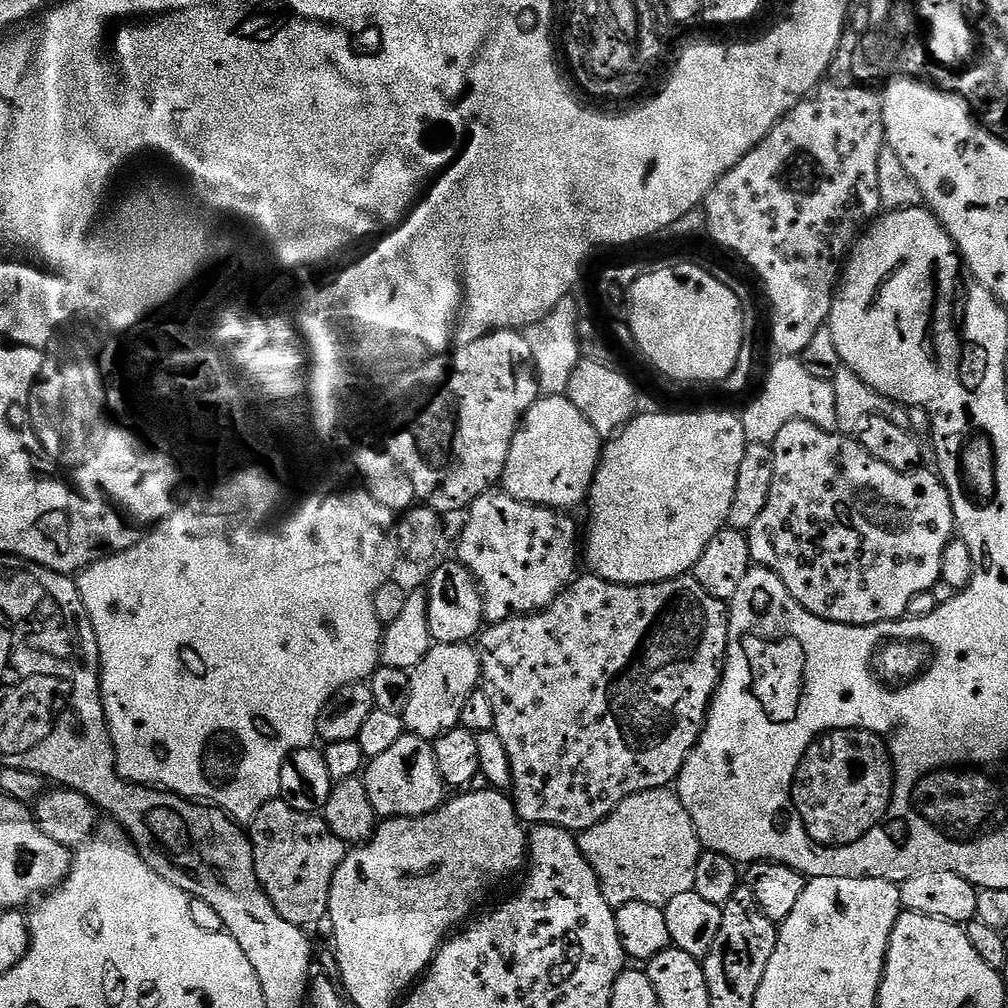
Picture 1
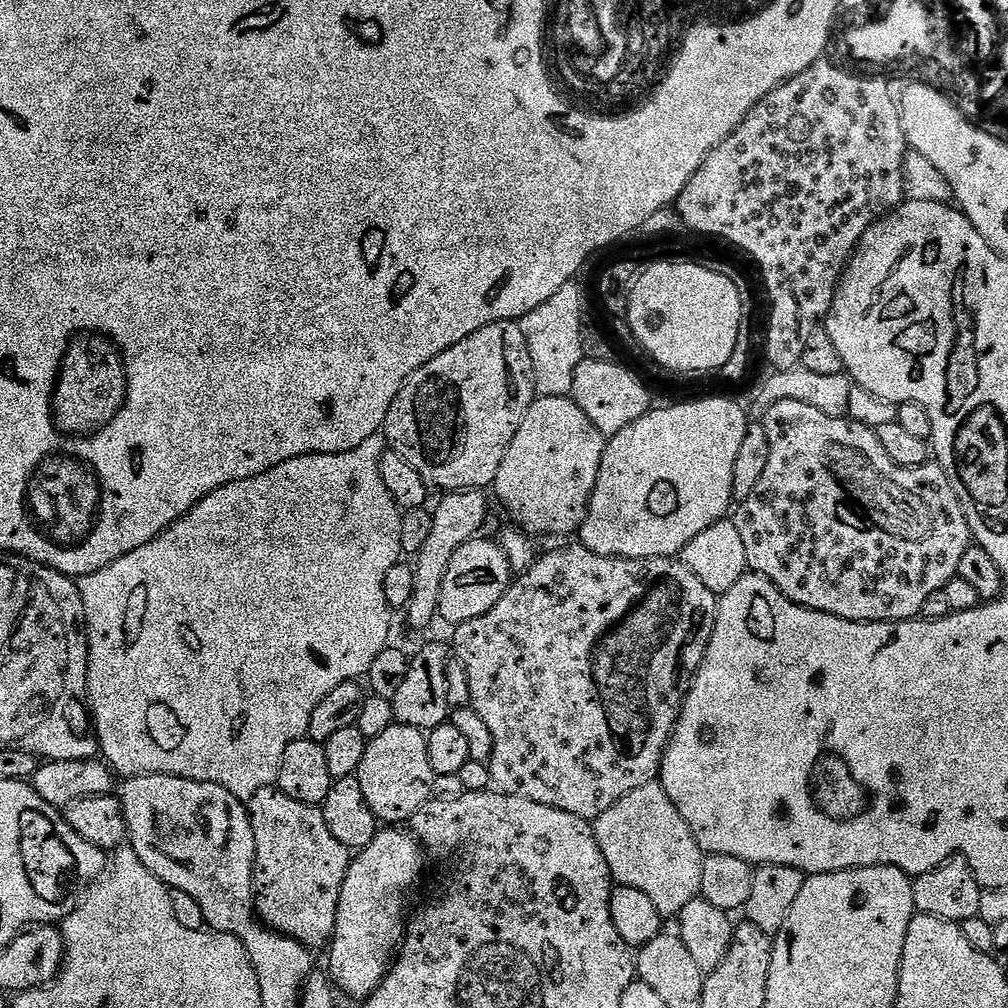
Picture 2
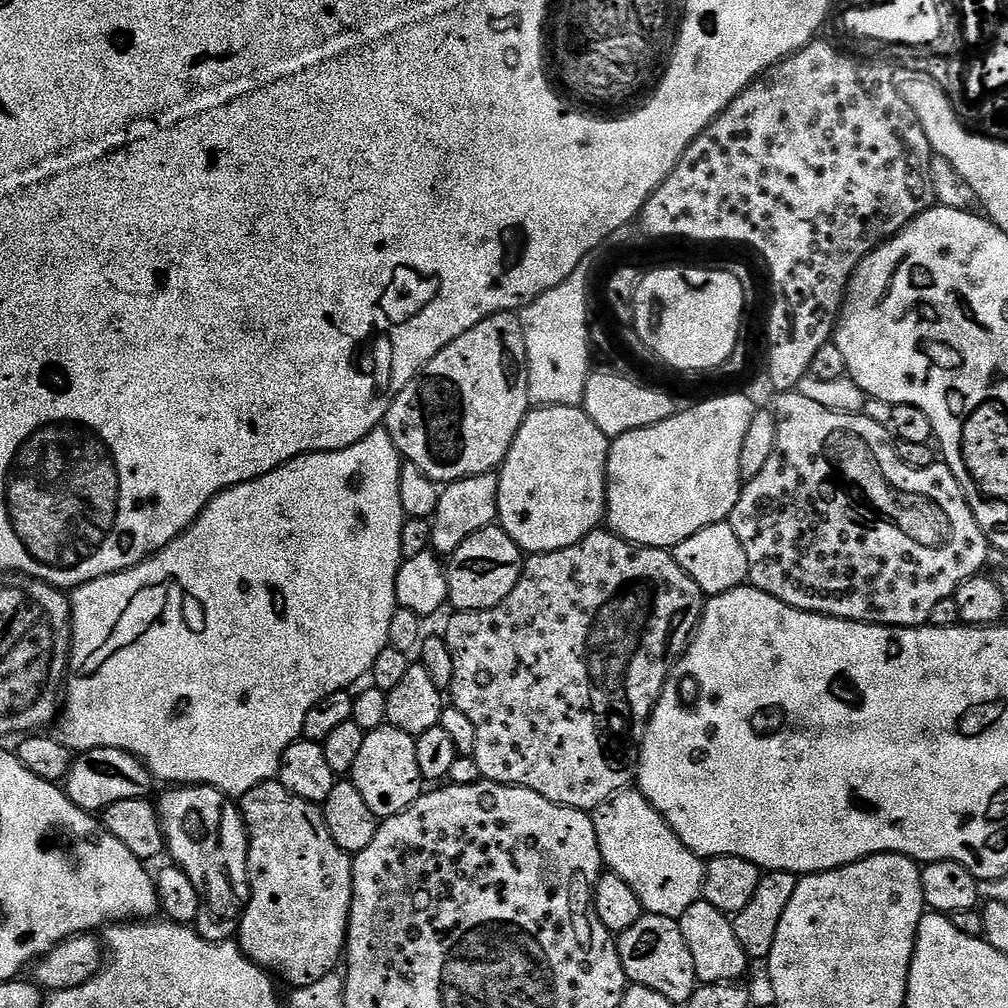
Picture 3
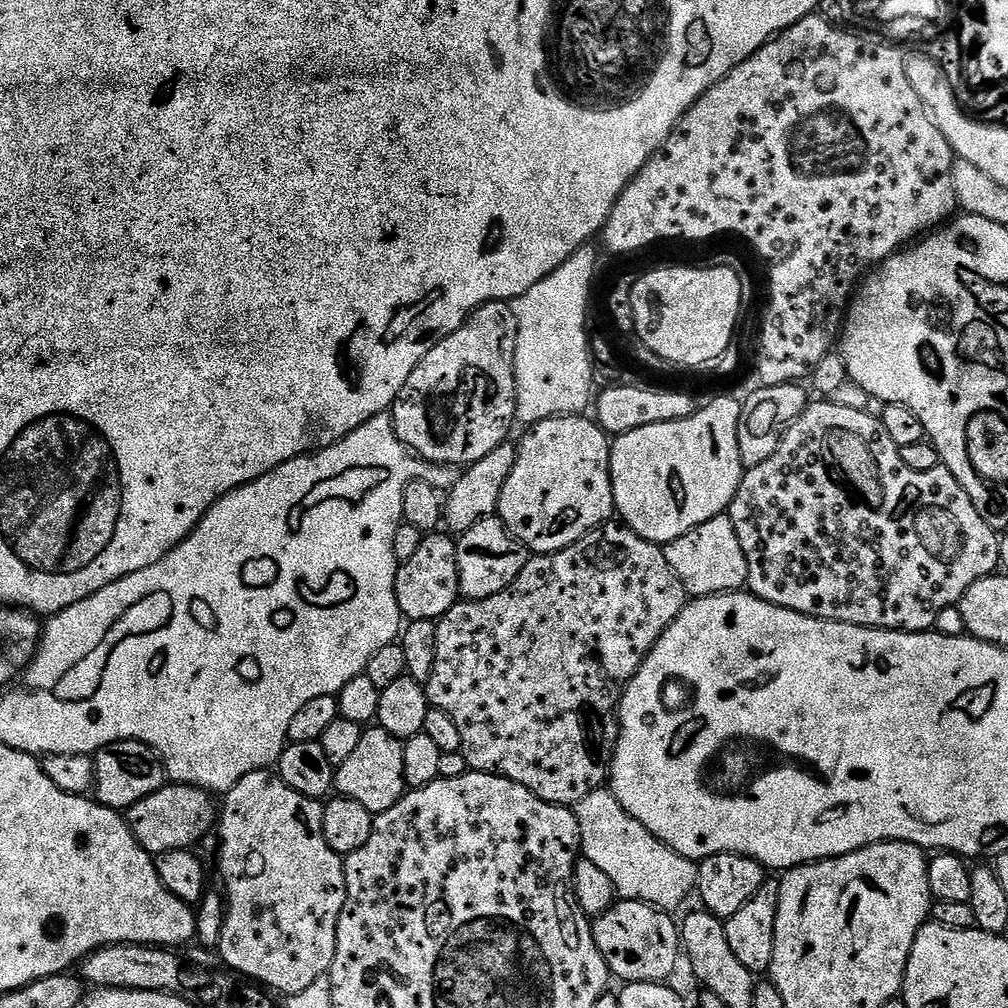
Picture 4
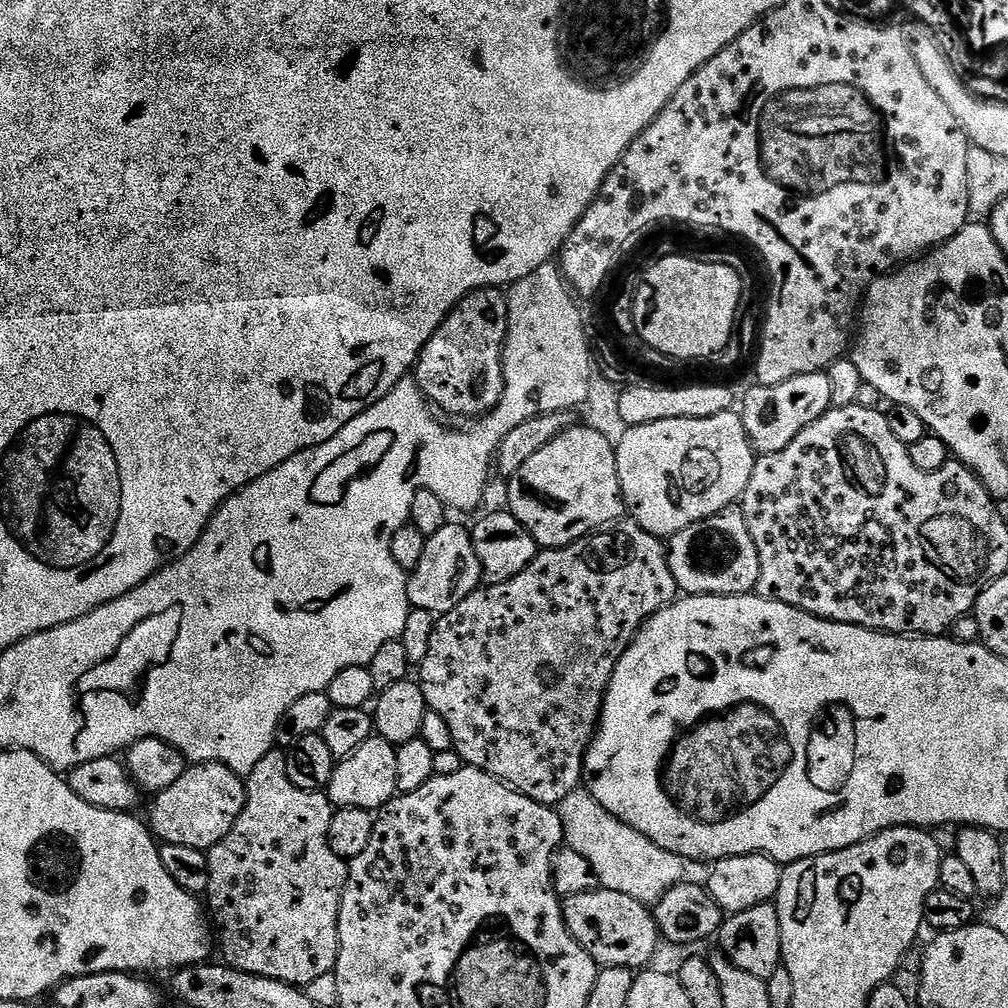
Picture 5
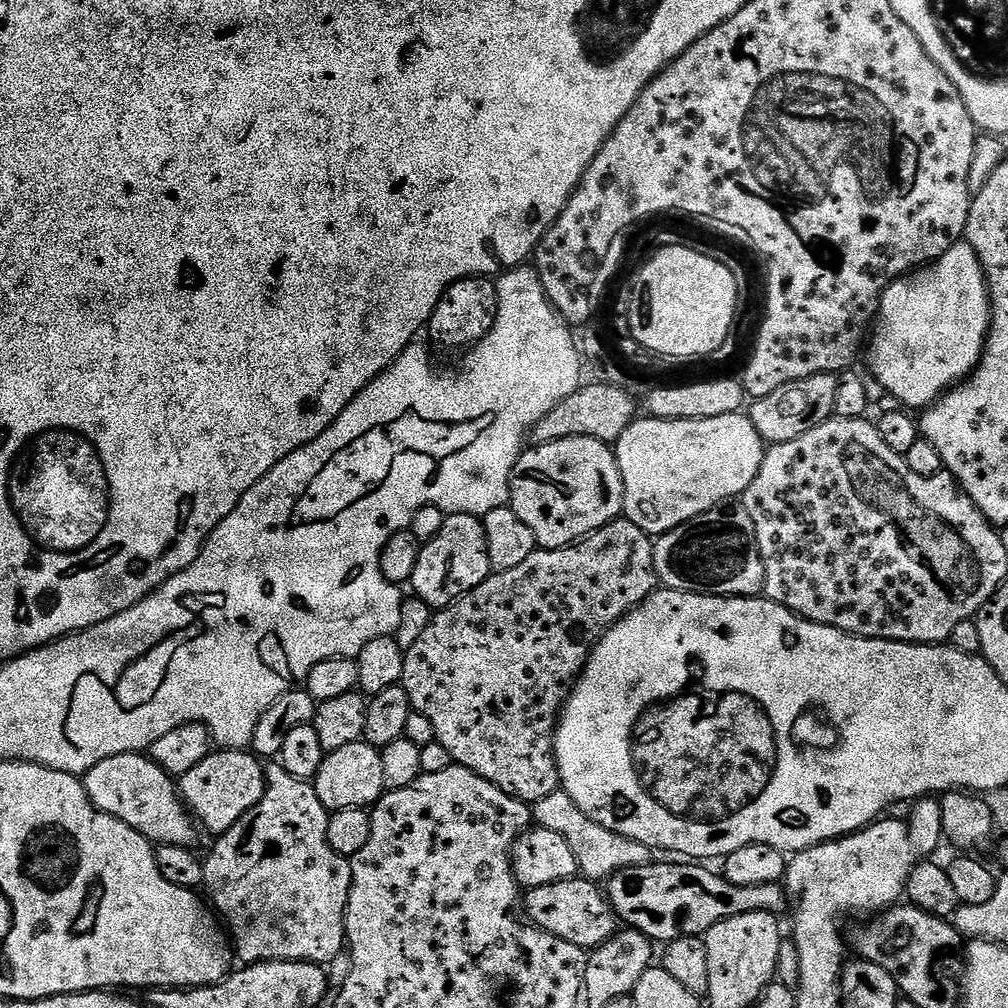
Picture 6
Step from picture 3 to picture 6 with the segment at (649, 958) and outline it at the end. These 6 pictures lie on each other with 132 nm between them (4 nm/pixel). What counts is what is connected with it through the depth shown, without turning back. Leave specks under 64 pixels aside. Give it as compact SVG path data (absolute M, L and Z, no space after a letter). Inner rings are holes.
M583 878L550 882L550 886L527 889L525 896L528 897L522 900L522 908L528 911L531 923L579 948L599 948L618 931L617 914L599 883Z

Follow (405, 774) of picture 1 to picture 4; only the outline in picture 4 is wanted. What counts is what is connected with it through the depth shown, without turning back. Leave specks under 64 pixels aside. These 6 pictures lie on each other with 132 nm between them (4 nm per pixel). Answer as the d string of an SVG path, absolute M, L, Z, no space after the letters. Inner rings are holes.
M379 726L364 728L362 742L350 753L350 758L336 768L335 791L354 802L362 802L366 810L379 814L390 810L404 796L404 763L402 750L404 741Z

